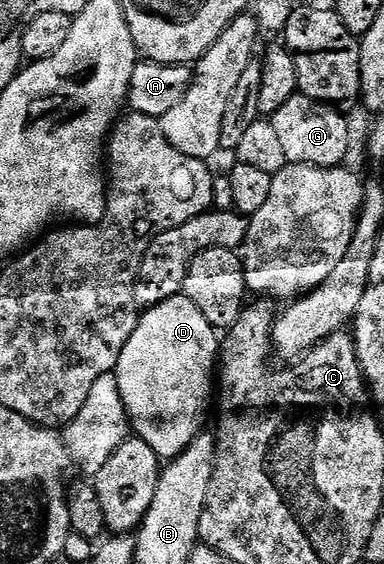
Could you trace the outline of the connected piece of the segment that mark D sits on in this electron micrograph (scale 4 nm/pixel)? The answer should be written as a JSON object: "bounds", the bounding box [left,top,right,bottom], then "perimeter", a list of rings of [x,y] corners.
{"bounds":[116,296,219,460],"perimeter":[[[184,296],[167,300],[144,311],[137,319],[137,327],[127,340],[119,356],[116,368],[119,392],[129,413],[131,430],[151,448],[155,448],[158,458],[172,460],[181,455],[191,444],[191,440],[202,433],[201,421],[209,406],[209,397],[215,394],[215,371],[219,366],[219,334],[214,326],[207,324],[203,312],[191,304]]]}

